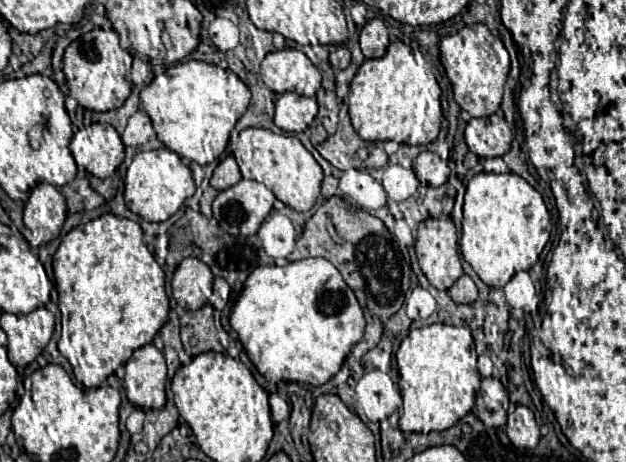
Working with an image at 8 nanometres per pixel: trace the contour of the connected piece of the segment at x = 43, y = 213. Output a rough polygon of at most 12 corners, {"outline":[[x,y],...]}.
{"outline":[[39,183],[25,203],[23,225],[31,247],[49,243],[65,223],[65,199]]}

